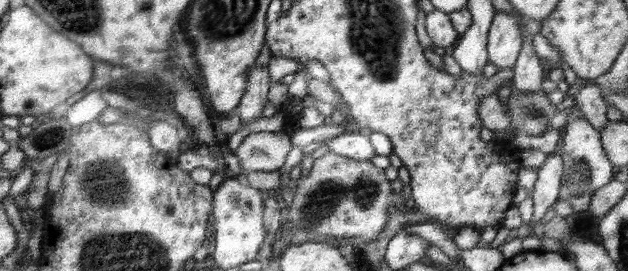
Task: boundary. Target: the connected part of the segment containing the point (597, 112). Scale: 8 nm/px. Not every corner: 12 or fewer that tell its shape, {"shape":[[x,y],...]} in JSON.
{"shape":[[579,78],[570,86],[586,86],[576,93],[590,127],[601,132],[609,122],[602,89]]}

